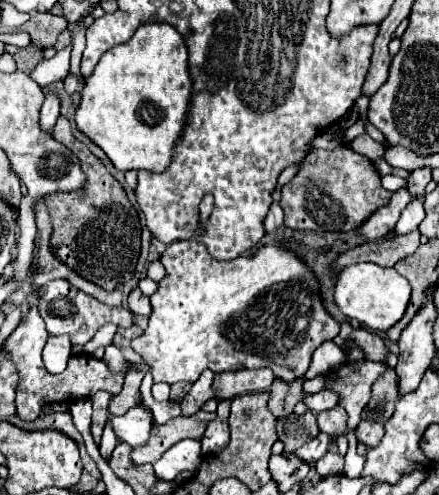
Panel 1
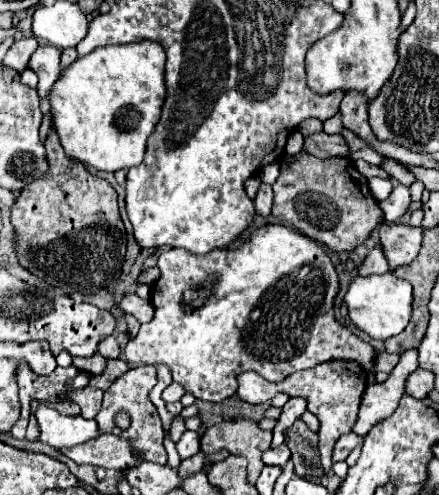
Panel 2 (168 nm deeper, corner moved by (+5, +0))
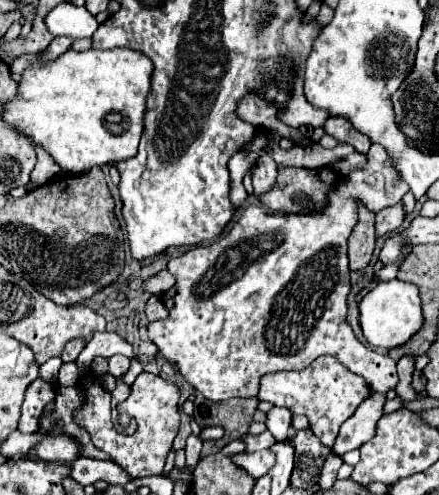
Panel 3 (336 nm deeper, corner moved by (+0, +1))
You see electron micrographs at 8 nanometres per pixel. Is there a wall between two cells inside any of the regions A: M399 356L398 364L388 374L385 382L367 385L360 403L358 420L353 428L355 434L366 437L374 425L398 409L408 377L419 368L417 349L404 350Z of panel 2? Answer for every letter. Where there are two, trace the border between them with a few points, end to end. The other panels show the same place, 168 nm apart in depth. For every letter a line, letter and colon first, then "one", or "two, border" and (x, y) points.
A: one

